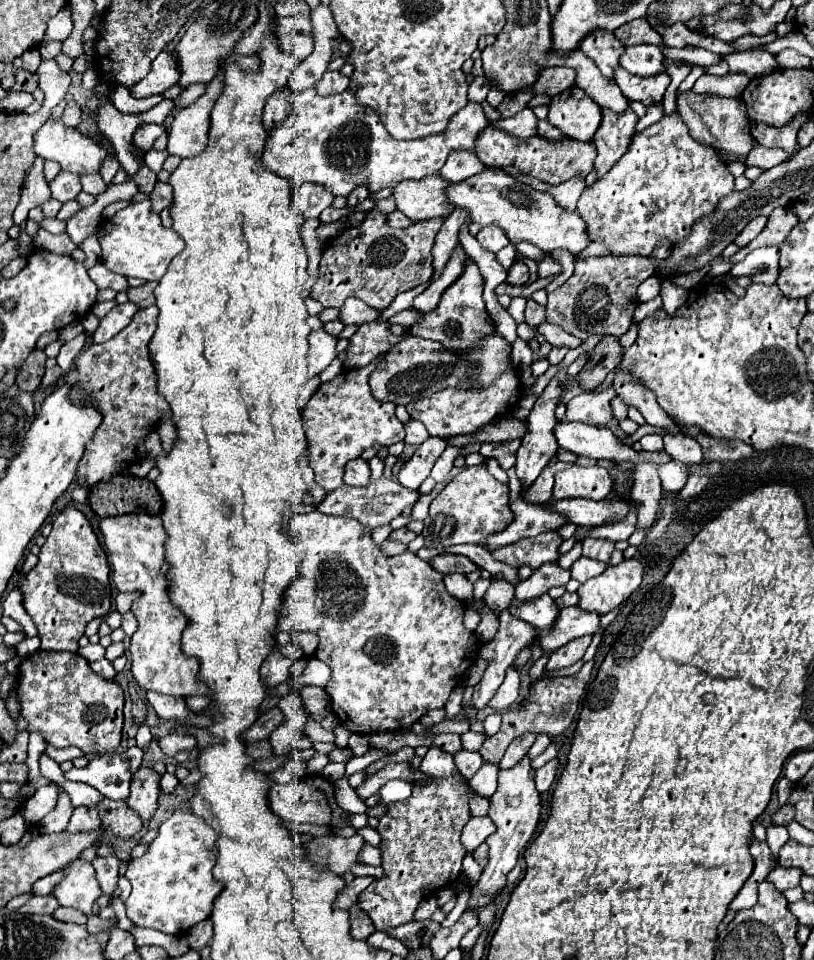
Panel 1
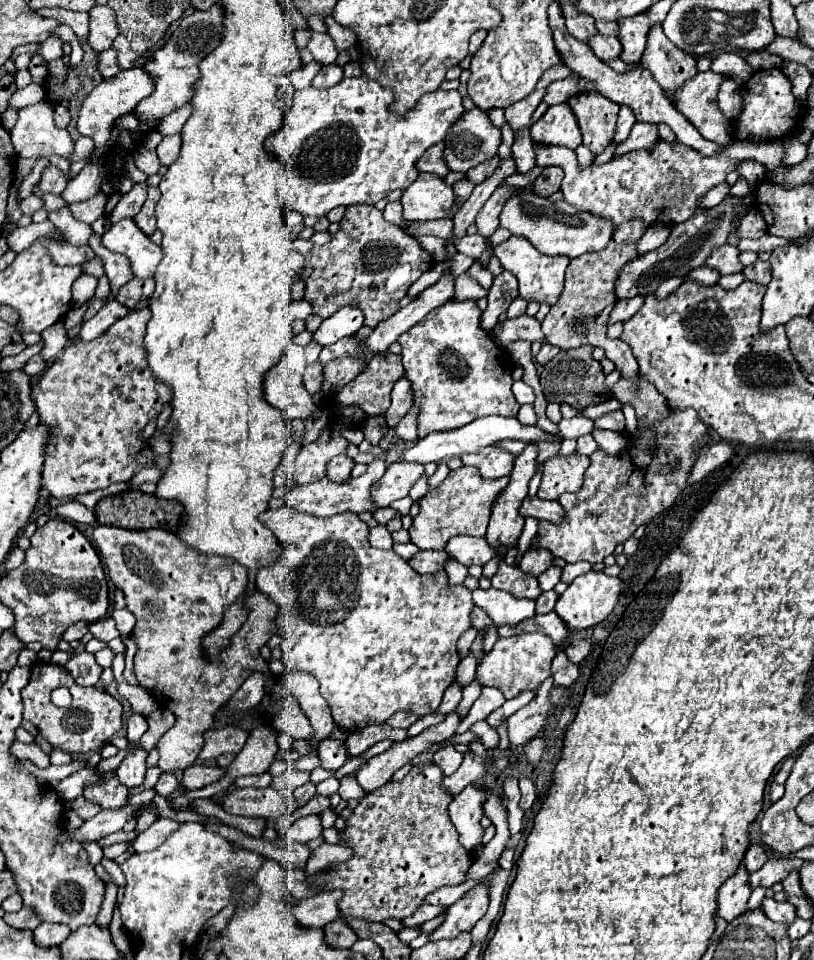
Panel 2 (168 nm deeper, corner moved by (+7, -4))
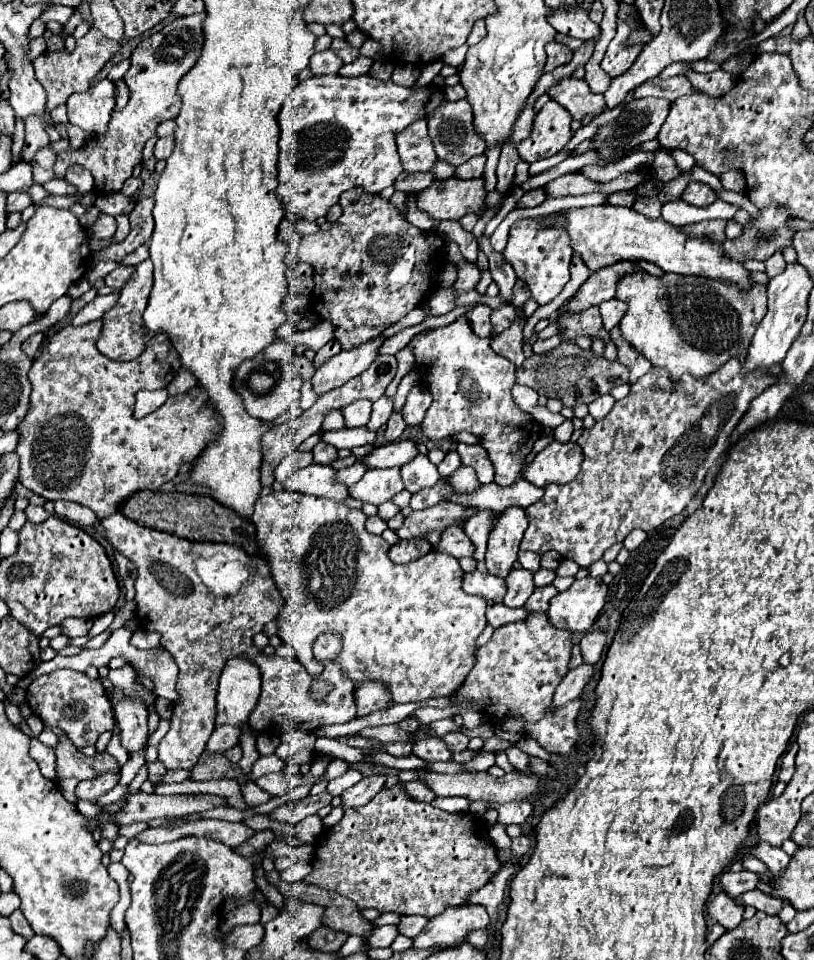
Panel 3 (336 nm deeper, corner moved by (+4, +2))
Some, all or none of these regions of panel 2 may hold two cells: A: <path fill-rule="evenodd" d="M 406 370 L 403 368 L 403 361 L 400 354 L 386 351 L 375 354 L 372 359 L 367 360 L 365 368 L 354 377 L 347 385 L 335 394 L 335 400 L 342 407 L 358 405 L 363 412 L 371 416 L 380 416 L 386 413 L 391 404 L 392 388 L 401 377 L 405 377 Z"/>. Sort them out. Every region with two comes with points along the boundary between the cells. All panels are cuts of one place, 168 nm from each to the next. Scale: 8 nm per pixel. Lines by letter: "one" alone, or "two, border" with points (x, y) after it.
A: one

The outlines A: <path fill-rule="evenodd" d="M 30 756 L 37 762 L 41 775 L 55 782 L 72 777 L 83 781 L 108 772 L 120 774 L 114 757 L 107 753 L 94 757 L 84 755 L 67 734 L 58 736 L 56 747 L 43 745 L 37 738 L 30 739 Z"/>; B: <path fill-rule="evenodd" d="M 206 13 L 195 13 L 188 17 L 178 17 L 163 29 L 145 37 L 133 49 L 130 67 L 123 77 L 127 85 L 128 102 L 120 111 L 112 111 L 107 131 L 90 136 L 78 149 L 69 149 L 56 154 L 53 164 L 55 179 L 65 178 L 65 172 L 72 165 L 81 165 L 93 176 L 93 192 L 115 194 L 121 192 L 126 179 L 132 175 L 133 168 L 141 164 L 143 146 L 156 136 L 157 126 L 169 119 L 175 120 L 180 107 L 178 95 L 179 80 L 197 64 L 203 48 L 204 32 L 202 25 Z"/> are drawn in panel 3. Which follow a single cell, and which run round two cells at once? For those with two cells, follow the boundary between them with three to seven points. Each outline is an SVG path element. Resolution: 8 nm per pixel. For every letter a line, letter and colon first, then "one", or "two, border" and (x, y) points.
A: two, border (54, 747), (55, 772), (60, 778)
B: one

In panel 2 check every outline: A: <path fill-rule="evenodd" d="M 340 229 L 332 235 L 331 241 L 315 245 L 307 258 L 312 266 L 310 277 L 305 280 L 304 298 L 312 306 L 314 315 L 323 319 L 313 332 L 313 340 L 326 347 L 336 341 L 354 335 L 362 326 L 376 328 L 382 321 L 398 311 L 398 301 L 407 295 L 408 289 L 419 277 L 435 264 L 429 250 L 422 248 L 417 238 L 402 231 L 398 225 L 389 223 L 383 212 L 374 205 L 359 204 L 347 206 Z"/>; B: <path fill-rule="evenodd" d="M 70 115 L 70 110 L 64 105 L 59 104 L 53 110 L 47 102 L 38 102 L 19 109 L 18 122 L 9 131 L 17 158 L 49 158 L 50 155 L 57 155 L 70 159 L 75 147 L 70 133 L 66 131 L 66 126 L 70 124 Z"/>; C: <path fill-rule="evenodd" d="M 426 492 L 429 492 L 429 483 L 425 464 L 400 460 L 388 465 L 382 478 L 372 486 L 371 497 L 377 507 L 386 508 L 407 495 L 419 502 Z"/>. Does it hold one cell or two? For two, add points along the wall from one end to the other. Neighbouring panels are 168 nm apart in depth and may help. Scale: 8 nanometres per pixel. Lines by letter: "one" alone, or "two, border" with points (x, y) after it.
A: two, border (323, 319), (340, 306), (351, 304), (357, 306), (363, 312), (364, 325)
B: two, border (53, 110), (54, 122), (60, 128), (65, 129)
C: two, border (424, 474), (409, 488), (409, 494)

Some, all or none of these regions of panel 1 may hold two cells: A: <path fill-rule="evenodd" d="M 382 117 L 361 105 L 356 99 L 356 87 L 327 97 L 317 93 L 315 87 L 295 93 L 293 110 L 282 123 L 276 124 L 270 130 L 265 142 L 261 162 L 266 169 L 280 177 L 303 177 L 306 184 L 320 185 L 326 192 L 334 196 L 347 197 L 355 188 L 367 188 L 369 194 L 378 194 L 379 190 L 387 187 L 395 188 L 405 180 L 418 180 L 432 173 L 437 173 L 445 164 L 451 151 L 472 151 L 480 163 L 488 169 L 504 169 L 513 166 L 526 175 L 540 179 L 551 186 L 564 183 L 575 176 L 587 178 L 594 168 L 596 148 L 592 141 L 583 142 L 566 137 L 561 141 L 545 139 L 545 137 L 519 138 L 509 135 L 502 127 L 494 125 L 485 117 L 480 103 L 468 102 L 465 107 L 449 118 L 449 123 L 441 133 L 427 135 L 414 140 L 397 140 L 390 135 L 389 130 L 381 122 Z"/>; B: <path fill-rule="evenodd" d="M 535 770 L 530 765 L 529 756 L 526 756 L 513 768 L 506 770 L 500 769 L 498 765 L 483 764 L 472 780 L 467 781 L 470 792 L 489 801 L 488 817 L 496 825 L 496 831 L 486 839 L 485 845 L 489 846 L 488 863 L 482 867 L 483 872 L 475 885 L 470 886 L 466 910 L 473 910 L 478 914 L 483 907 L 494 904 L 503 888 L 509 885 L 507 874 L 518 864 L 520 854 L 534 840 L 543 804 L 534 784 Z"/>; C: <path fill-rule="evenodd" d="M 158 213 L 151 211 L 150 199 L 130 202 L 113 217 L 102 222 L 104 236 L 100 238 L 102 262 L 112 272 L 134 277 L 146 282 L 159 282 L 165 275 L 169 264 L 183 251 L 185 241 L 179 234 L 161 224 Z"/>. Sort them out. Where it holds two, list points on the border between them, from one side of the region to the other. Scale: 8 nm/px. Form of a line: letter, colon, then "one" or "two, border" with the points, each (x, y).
A: two, border (490, 124), (487, 124), (476, 135), (473, 142), (473, 151)
B: two, border (500, 769), (497, 772), (497, 786), (488, 799)
C: one

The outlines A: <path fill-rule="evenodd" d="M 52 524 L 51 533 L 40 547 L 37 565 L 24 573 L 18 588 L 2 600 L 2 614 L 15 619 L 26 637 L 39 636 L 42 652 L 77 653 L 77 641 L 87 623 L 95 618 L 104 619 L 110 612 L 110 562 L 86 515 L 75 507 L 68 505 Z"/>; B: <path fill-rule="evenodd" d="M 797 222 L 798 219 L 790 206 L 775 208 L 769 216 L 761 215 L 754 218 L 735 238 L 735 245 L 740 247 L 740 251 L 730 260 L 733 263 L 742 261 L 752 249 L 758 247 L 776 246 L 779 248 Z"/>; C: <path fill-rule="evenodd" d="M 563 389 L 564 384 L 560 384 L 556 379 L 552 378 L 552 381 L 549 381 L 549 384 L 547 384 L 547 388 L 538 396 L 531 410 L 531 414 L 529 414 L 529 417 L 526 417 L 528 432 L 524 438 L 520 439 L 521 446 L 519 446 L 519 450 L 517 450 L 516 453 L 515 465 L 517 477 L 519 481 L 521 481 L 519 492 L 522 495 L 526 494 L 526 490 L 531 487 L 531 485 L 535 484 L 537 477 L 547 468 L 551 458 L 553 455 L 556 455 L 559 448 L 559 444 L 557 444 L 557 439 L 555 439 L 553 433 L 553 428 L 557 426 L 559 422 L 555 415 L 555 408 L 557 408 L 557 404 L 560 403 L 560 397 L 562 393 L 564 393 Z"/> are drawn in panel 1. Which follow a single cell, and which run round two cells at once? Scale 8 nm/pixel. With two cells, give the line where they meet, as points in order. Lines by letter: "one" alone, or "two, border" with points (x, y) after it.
A: two, border (18, 588), (21, 593), (22, 606), (30, 616), (38, 635)
B: two, border (768, 216), (766, 224), (760, 232), (750, 242), (740, 248)
C: one

